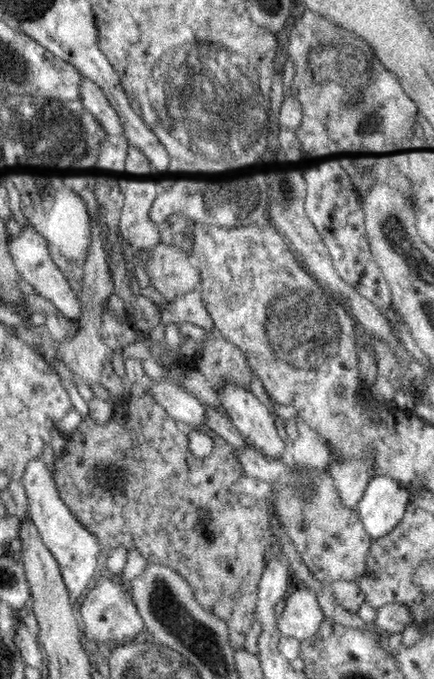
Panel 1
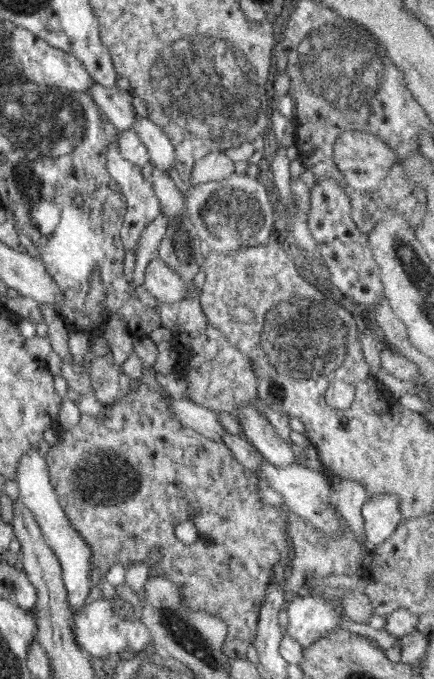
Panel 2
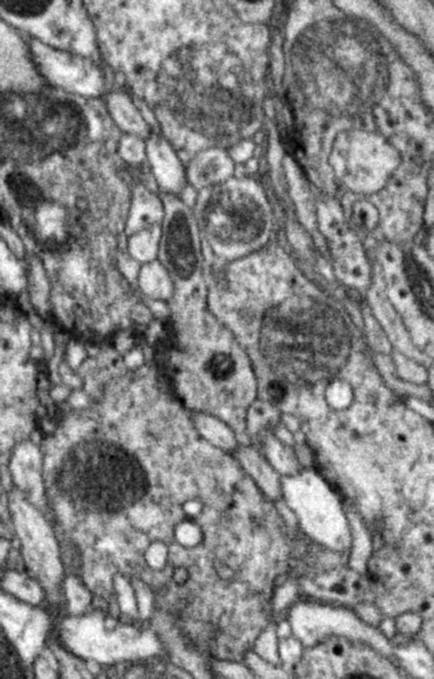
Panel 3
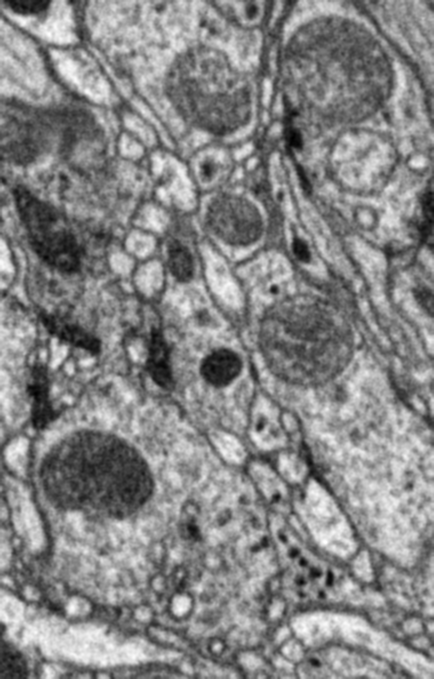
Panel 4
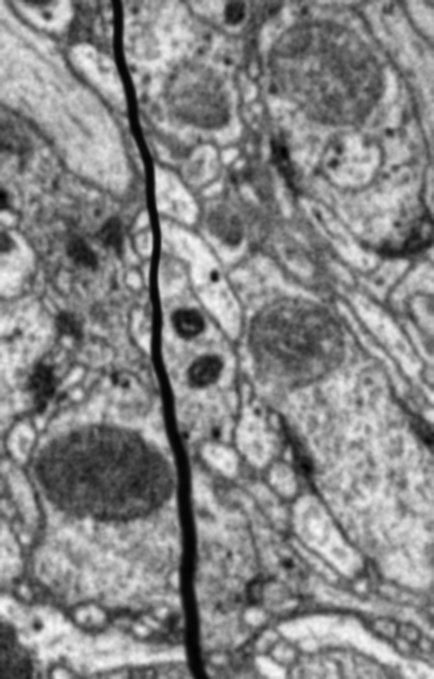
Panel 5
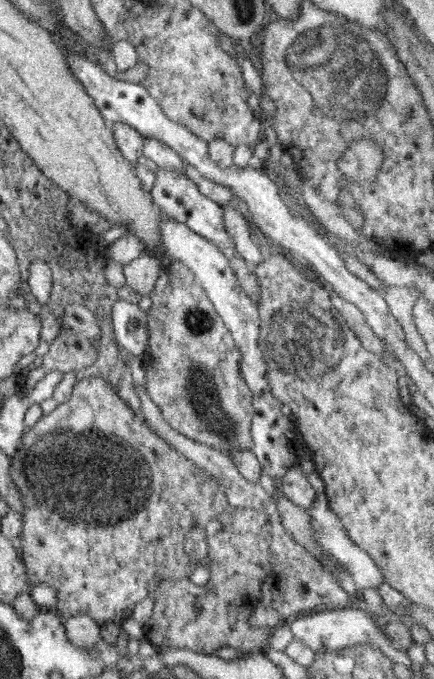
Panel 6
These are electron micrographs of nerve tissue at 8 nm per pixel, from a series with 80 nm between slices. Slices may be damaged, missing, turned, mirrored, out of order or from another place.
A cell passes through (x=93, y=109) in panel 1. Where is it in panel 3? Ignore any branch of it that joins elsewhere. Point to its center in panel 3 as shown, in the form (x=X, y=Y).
(x=128, y=119)

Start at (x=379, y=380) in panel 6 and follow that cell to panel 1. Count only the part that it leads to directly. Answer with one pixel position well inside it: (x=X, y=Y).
(x=300, y=340)

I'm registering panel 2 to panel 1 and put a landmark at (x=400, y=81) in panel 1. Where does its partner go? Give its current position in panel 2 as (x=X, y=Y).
(x=399, y=74)

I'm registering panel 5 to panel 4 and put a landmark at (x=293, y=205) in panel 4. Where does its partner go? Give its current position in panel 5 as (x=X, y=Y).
(x=280, y=207)

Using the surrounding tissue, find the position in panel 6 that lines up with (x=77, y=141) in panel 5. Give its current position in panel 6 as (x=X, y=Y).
(x=62, y=143)

